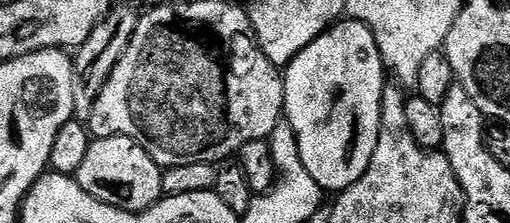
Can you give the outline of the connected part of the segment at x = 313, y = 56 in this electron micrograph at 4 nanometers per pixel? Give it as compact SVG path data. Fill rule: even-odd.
M351 19L341 20L332 26L319 37L314 39L314 43L310 43L304 50L289 63L283 70L284 74L284 117L286 124L294 131L294 135L298 139L298 151L302 155L302 163L306 163L306 171L310 171L310 175L320 184L321 190L336 189L335 191L343 191L349 189L354 183L358 183L358 179L362 179L362 175L370 167L370 159L374 159L374 147L378 147L378 131L380 130L380 116L382 115L382 99L384 98L384 86L386 84L386 70L384 68L384 60L378 51L378 43L374 43L374 35L370 31L370 27L366 27L360 21Z

